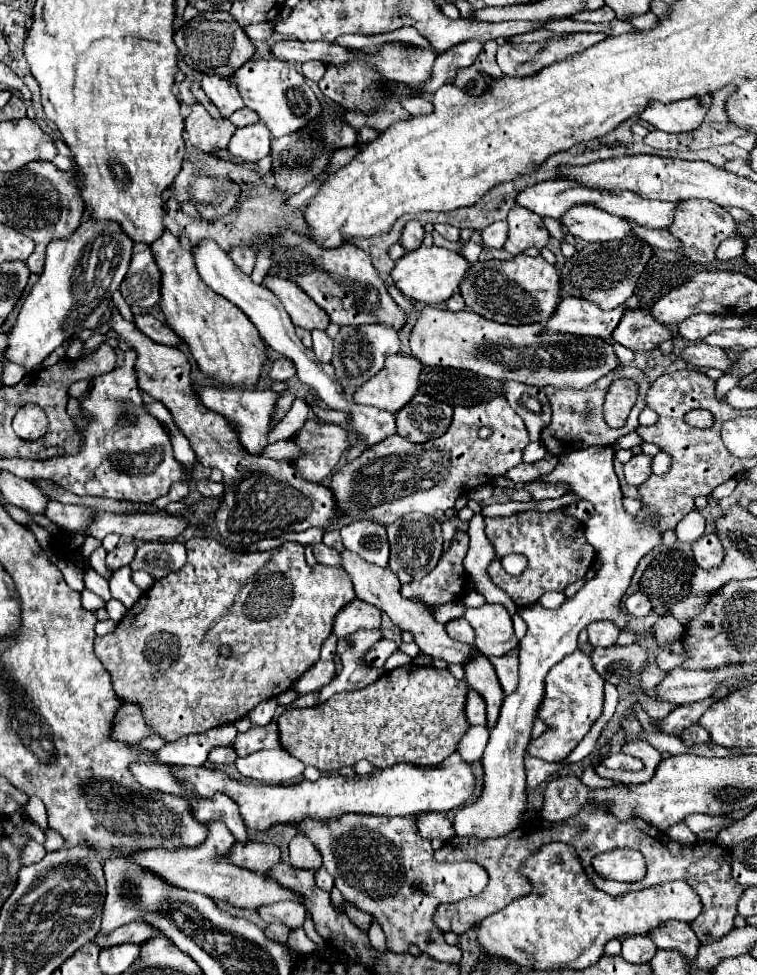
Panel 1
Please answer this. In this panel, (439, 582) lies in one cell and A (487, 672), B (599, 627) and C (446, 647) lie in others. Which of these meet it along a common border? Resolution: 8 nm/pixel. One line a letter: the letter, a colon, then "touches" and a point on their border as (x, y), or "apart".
A: apart
B: apart
C: touches (402, 593)

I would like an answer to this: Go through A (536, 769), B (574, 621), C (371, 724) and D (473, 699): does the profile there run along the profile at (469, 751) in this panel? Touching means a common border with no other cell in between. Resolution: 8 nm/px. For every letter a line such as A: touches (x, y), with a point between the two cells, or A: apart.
A: apart
B: touches (486, 744)
C: touches (462, 737)
D: touches (478, 724)

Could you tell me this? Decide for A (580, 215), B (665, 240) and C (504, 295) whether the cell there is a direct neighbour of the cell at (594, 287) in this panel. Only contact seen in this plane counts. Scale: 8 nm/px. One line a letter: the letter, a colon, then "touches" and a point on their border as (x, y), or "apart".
A: touches (610, 240)
B: touches (642, 240)
C: touches (559, 284)

